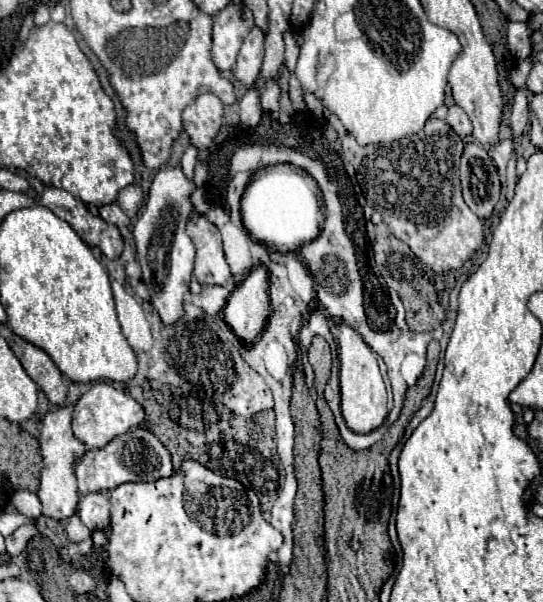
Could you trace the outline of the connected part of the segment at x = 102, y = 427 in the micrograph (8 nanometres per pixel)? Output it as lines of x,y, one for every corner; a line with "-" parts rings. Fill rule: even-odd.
96,382
76,402
74,416
72,416
72,430
74,430
76,438
86,444
86,448
102,448
112,438
126,434
132,426
138,426
142,420
144,420
144,410
132,396
128,396
122,390
116,390
114,386
110,386
106,382

